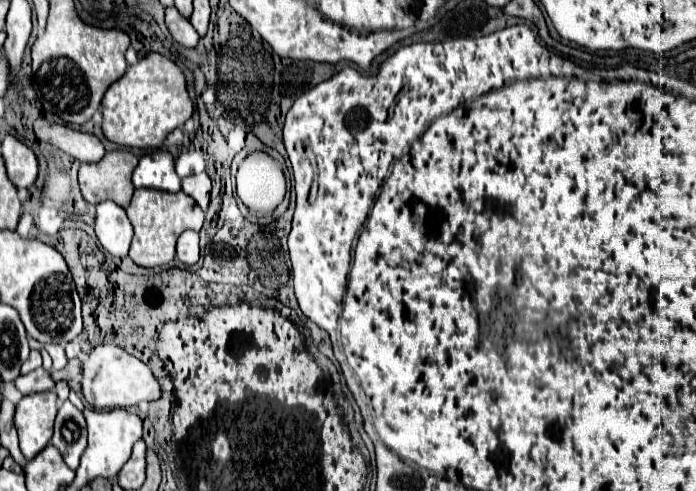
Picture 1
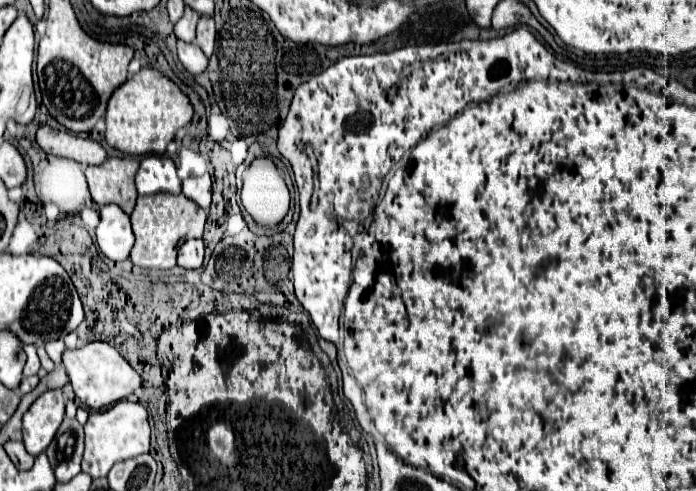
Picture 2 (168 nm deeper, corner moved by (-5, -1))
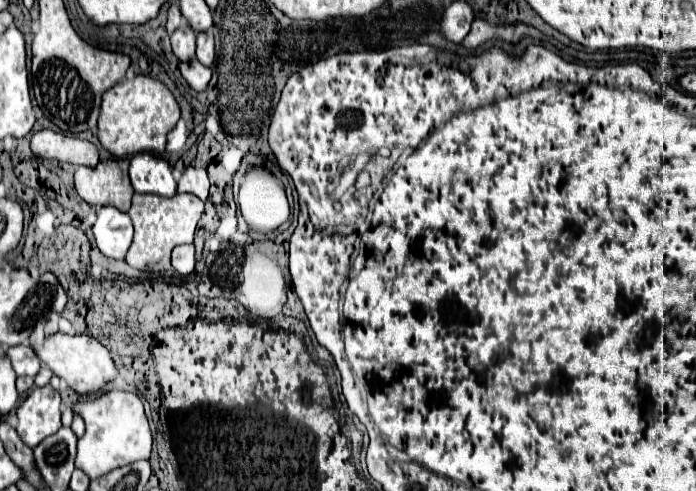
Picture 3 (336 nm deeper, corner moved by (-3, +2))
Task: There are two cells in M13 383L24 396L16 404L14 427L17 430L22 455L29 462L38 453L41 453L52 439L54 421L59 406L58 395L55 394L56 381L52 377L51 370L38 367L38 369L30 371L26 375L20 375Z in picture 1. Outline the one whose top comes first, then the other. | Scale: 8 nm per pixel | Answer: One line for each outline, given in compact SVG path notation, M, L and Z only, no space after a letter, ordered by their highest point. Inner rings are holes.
M38 367L26 375L20 375L13 383L23 396L53 391L56 387L56 381L52 377L51 370L48 371L43 367Z
M55 390L32 393L16 404L14 427L27 462L41 453L52 439L59 406Z

